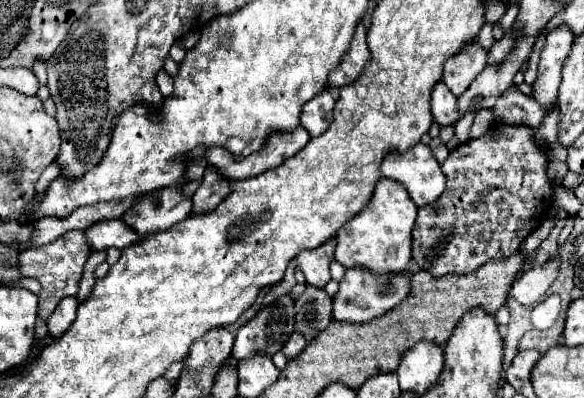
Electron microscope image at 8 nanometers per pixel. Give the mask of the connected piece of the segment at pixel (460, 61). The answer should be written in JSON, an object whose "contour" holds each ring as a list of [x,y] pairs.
{"contour":[[[470,43],[462,47],[460,53],[456,53],[446,61],[444,83],[456,97],[460,97],[484,67],[486,67],[486,51],[478,43]]]}

